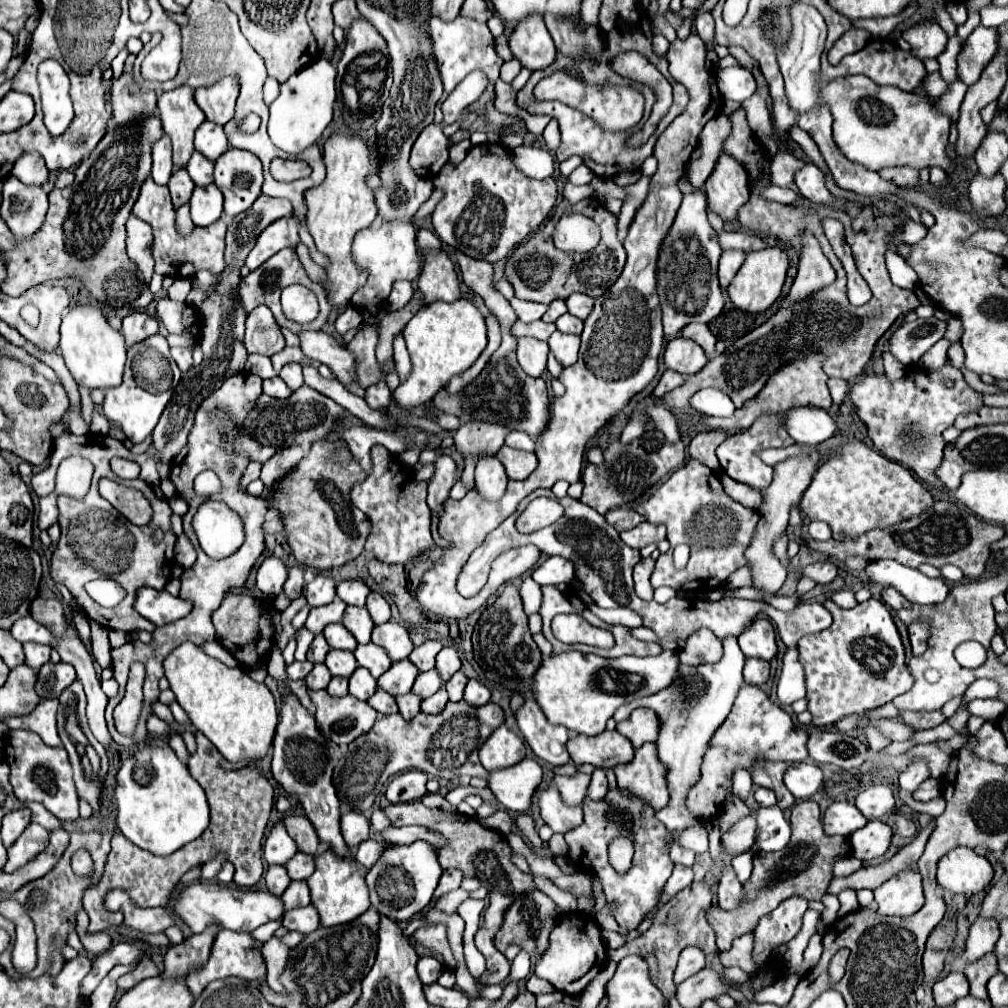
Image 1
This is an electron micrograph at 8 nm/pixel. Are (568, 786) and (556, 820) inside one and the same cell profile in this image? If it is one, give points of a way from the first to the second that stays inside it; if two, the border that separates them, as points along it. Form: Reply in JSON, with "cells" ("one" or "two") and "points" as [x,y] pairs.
{"cells":"two","points":[[552,783],[558,788],[558,791],[562,796],[562,801],[565,802],[566,805],[583,806]]}

